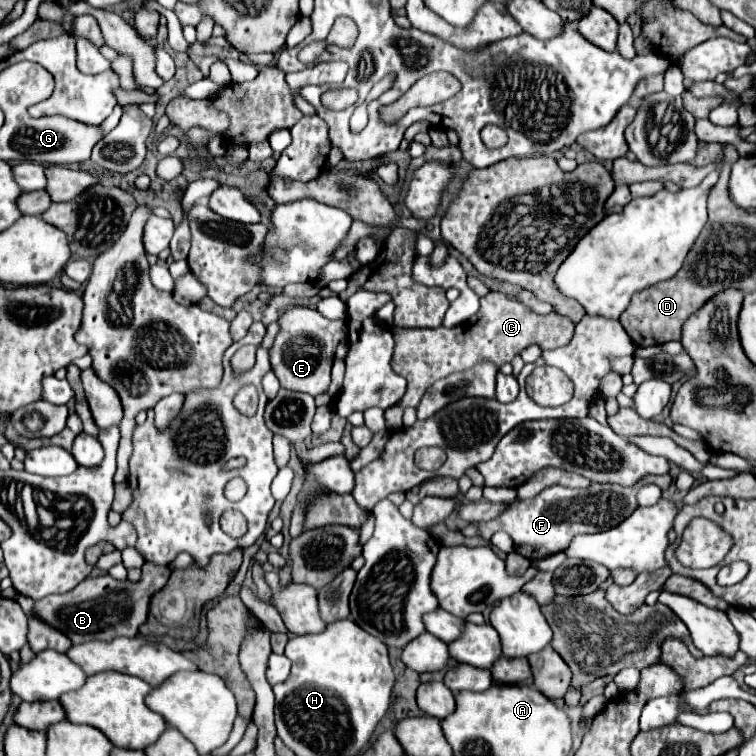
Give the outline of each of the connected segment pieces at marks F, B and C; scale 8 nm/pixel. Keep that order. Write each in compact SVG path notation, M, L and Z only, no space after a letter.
M591 484L589 488L565 488L565 486L547 486L535 498L515 500L499 518L481 522L479 534L489 540L497 530L505 530L513 542L515 552L529 560L541 560L551 554L563 552L573 536L605 532L621 524L637 508L637 484L625 488L619 484Z
M145 564L141 580L135 584L129 580L115 580L109 574L97 578L85 578L71 592L51 594L37 600L33 606L33 614L45 624L63 632L73 644L83 644L93 640L107 642L113 640L119 634L119 630L123 630L123 636L133 638L139 634L139 626L147 620L149 602L153 594L157 594L165 586L169 574L171 574L169 566Z
M489 292L481 298L481 308L473 318L463 322L455 328L393 328L395 336L395 354L391 366L397 374L407 380L405 396L391 408L385 410L385 424L391 432L401 430L401 416L405 408L417 408L423 394L437 382L439 378L447 378L453 372L463 372L477 362L491 360L497 368L511 362L517 354L521 354L527 346L537 344L541 350L561 348L571 342L575 330L575 322L567 316L551 314L537 314L523 302L503 294L503 292Z

